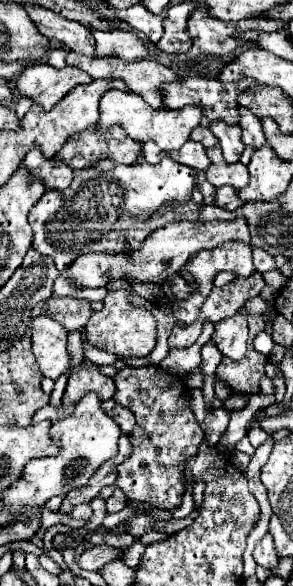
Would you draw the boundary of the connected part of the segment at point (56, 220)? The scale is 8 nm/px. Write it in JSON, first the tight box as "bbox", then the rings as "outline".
{"bbox":[28,158,196,270],"outline":[[[164,158],[158,164],[116,164],[112,160],[98,160],[90,168],[82,168],[74,172],[74,180],[68,186],[68,190],[46,190],[44,196],[38,200],[38,204],[30,210],[28,220],[34,230],[34,242],[32,246],[44,254],[50,256],[56,264],[56,268],[66,270],[68,264],[80,254],[88,252],[122,252],[126,242],[126,232],[132,224],[148,222],[150,216],[160,208],[160,204],[170,202],[172,206],[184,204],[192,198],[192,192],[196,190],[196,170],[188,168],[184,164],[174,162],[172,158]]]}

